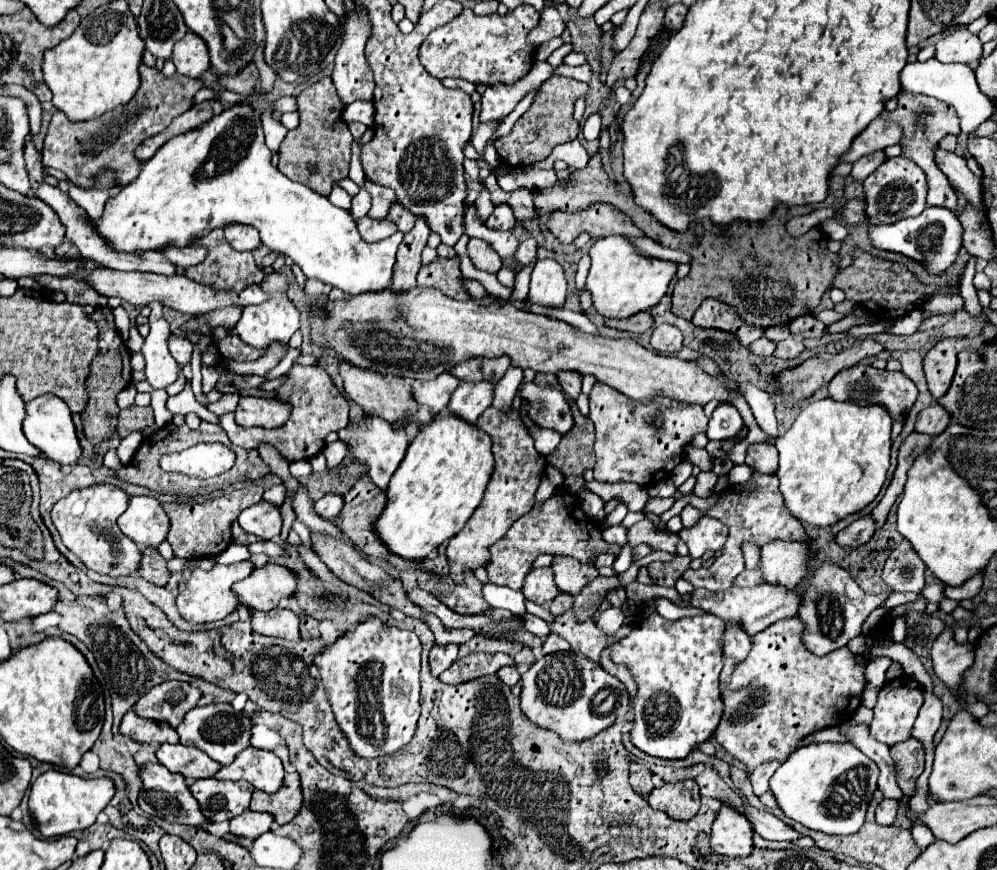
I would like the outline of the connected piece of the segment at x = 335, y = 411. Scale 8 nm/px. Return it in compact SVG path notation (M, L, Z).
M294 364L288 370L288 380L276 390L276 396L290 402L294 408L288 422L282 428L272 428L272 430L243 428L235 423L234 412L220 416L220 426L228 434L234 446L258 448L260 442L270 442L284 458L294 462L300 458L312 458L324 448L324 438L328 432L336 432L348 426L348 402L320 366Z

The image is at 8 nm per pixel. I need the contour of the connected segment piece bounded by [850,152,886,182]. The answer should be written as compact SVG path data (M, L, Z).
M874 152L874 154L870 154L870 156L864 156L864 158L860 158L860 160L854 162L850 176L852 176L856 182L862 182L862 180L866 180L868 174L872 174L884 160L886 160L884 152Z

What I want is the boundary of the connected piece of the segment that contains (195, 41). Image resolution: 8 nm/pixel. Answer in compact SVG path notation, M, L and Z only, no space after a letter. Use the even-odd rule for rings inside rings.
M188 32L174 46L172 62L174 62L178 74L184 74L188 78L198 78L210 68L208 46L204 44L204 40L200 40L200 36L192 36L192 32Z

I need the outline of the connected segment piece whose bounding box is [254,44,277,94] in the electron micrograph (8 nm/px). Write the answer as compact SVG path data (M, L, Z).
M260 44L260 48L256 50L254 64L258 66L259 70L259 90L264 92L264 94L269 94L273 88L277 75L270 66L264 62L264 44Z

